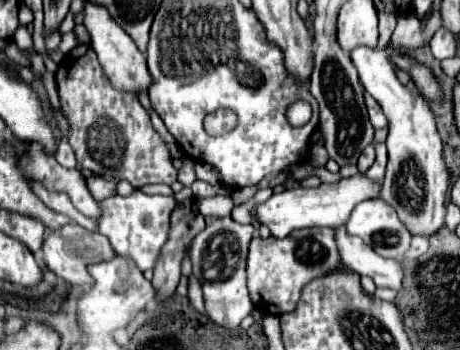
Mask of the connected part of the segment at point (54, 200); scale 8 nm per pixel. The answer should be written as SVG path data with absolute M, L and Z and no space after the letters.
M33 183L33 191L39 195L39 199L41 199L45 205L49 205L51 209L55 209L55 211L59 211L59 213L65 213L73 223L77 223L77 225L81 225L81 227L85 227L85 229L89 229L89 231L95 231L95 229L97 229L97 221L91 221L89 217L83 217L83 215L71 205L71 201L69 201L67 195L63 195L63 193L47 193L47 189L43 189L39 183Z

